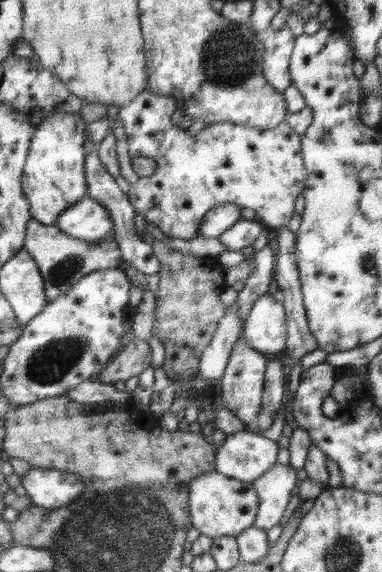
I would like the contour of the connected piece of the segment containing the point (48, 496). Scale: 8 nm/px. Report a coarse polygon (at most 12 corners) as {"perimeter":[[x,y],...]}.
{"perimeter":[[31,467],[20,484],[34,506],[62,508],[86,483],[64,470]]}

